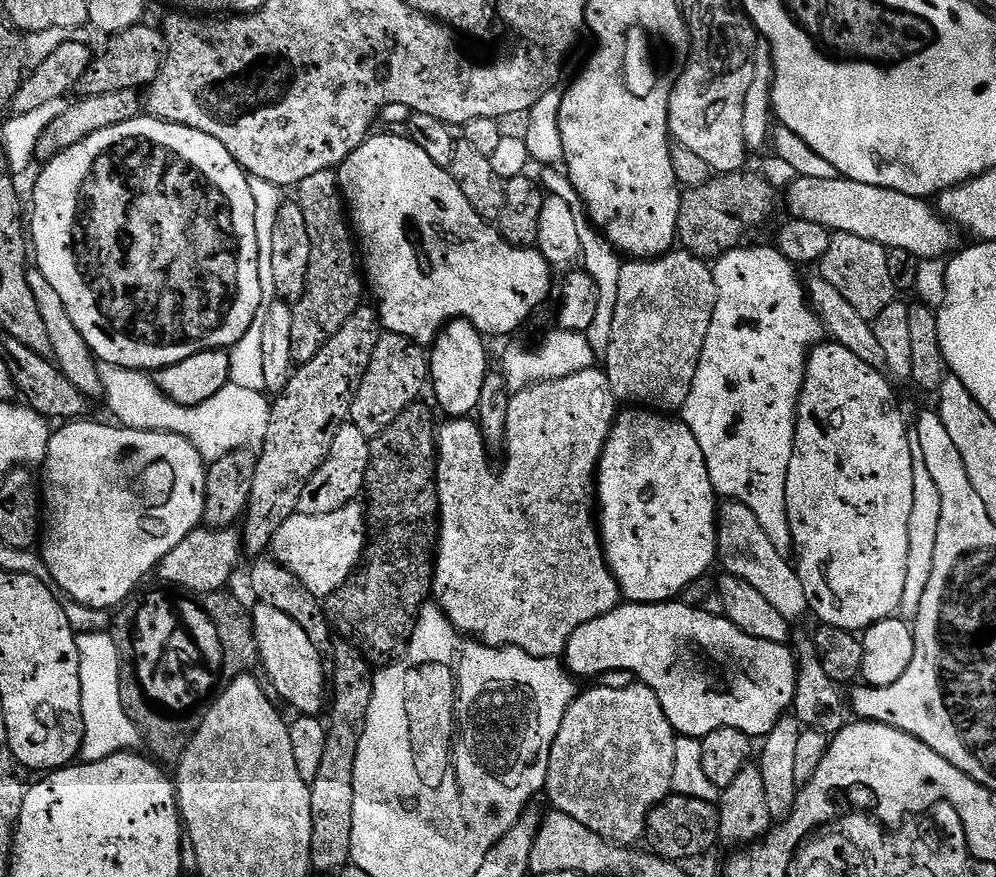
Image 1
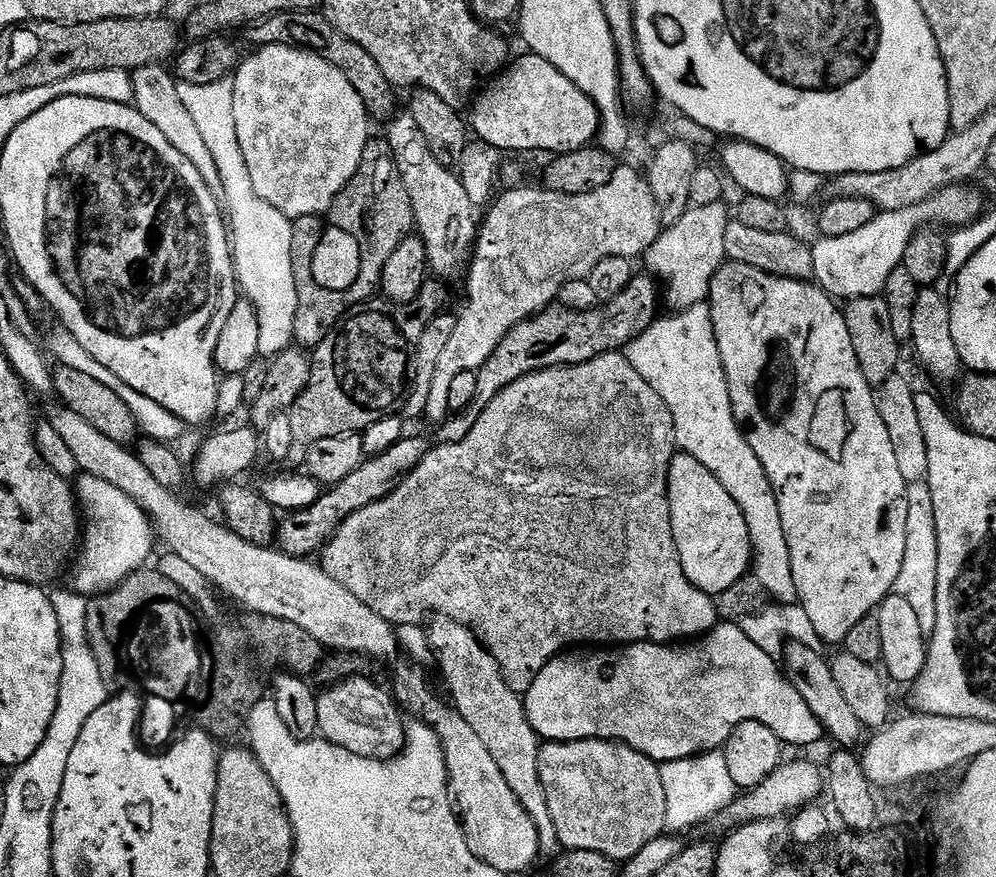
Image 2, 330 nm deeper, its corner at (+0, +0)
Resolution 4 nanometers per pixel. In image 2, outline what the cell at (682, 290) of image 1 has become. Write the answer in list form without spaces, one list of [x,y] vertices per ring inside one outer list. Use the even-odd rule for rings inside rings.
[[[721,202],[714,206],[689,207],[678,222],[667,225],[660,237],[642,257],[647,271],[662,285],[662,300],[672,312],[684,312],[690,306],[703,304],[716,272],[726,263],[726,226],[730,208]]]

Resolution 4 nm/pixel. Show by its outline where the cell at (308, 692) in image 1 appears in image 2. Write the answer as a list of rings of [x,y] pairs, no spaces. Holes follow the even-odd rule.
[[[356,674],[340,684],[325,687],[317,695],[319,735],[350,754],[371,760],[393,760],[399,756],[406,735],[406,720],[395,699],[372,680]]]

